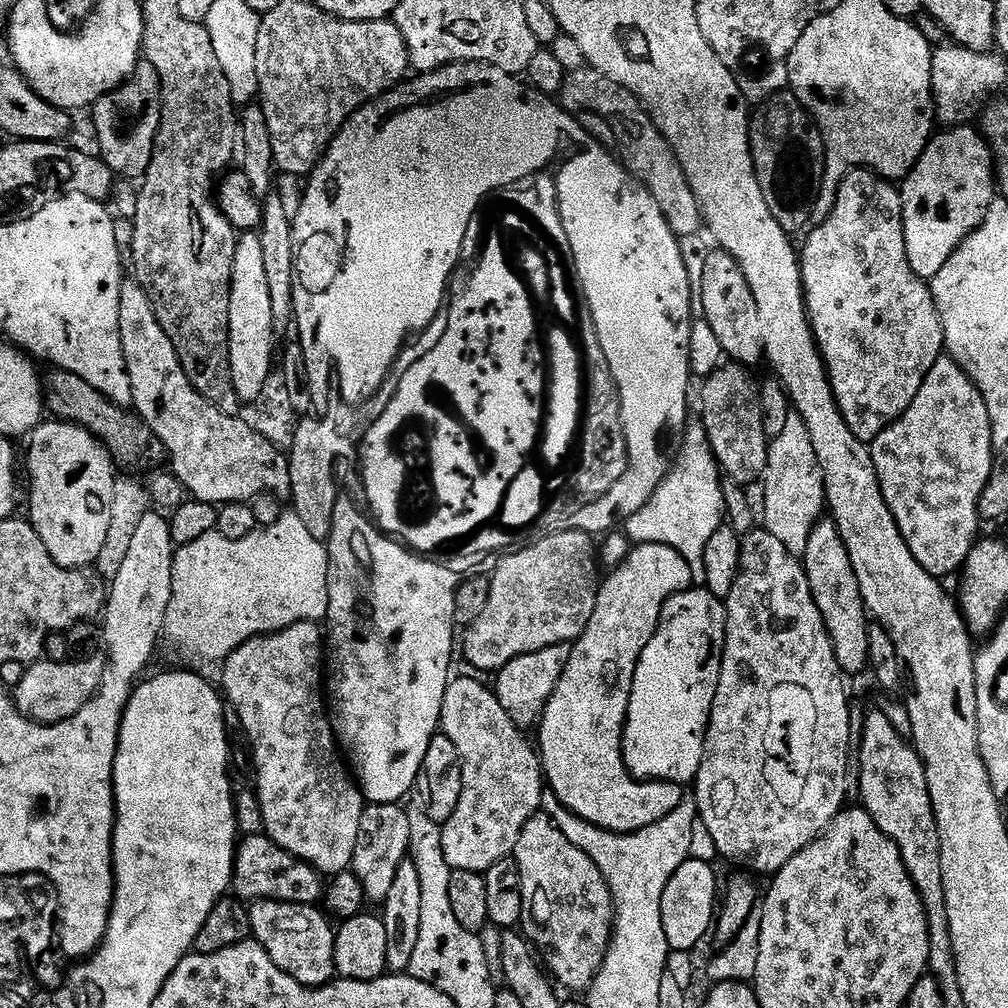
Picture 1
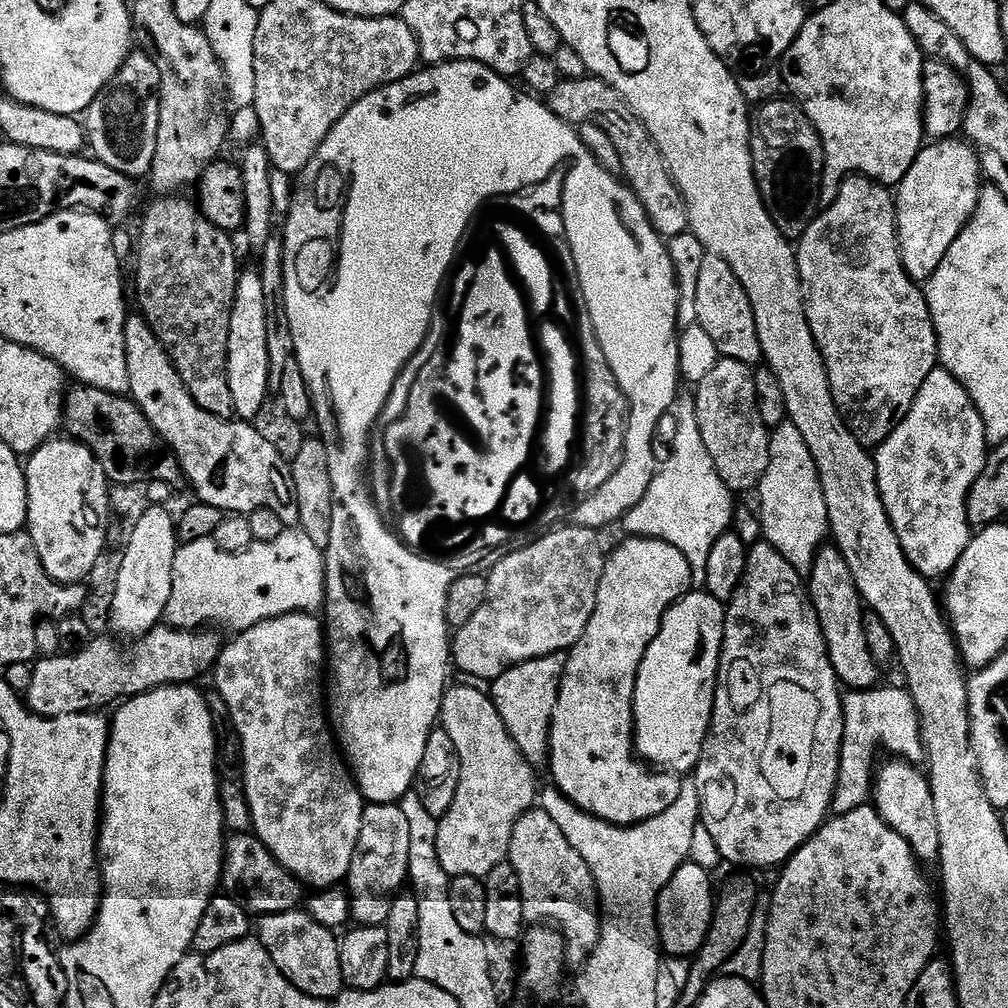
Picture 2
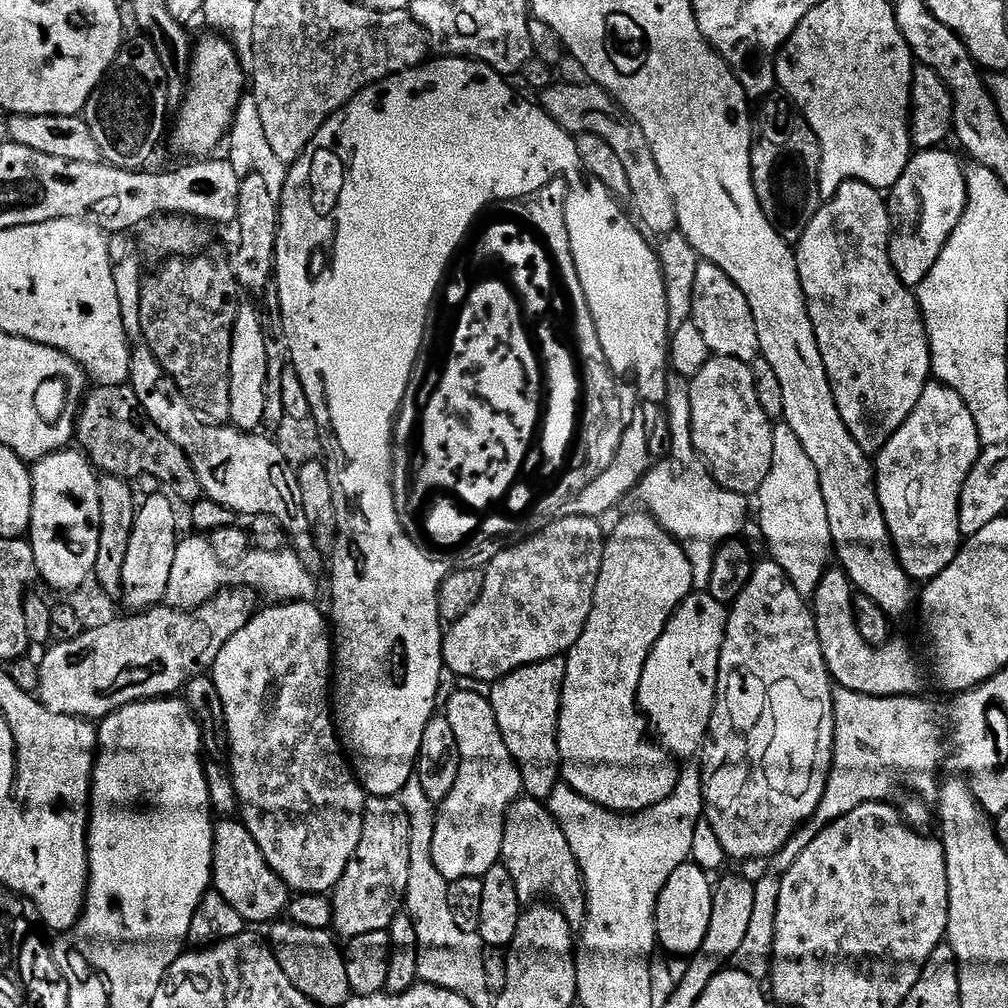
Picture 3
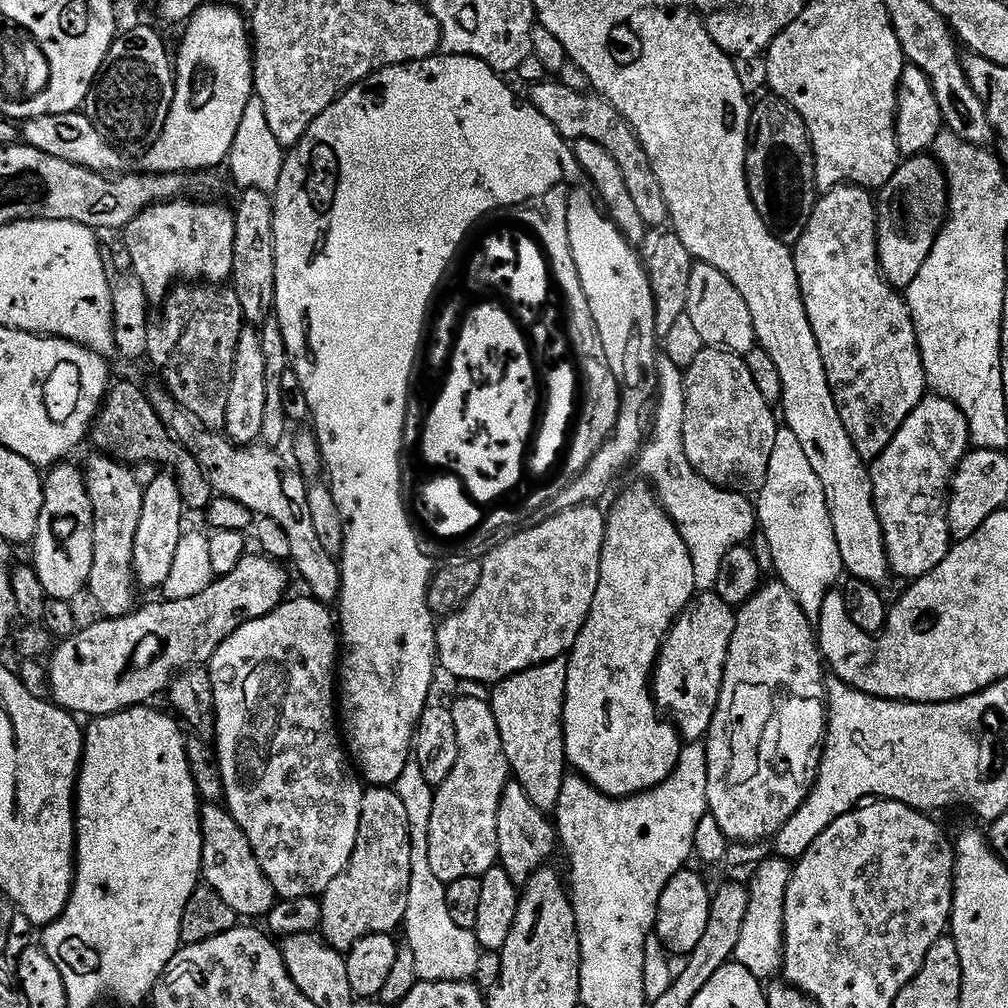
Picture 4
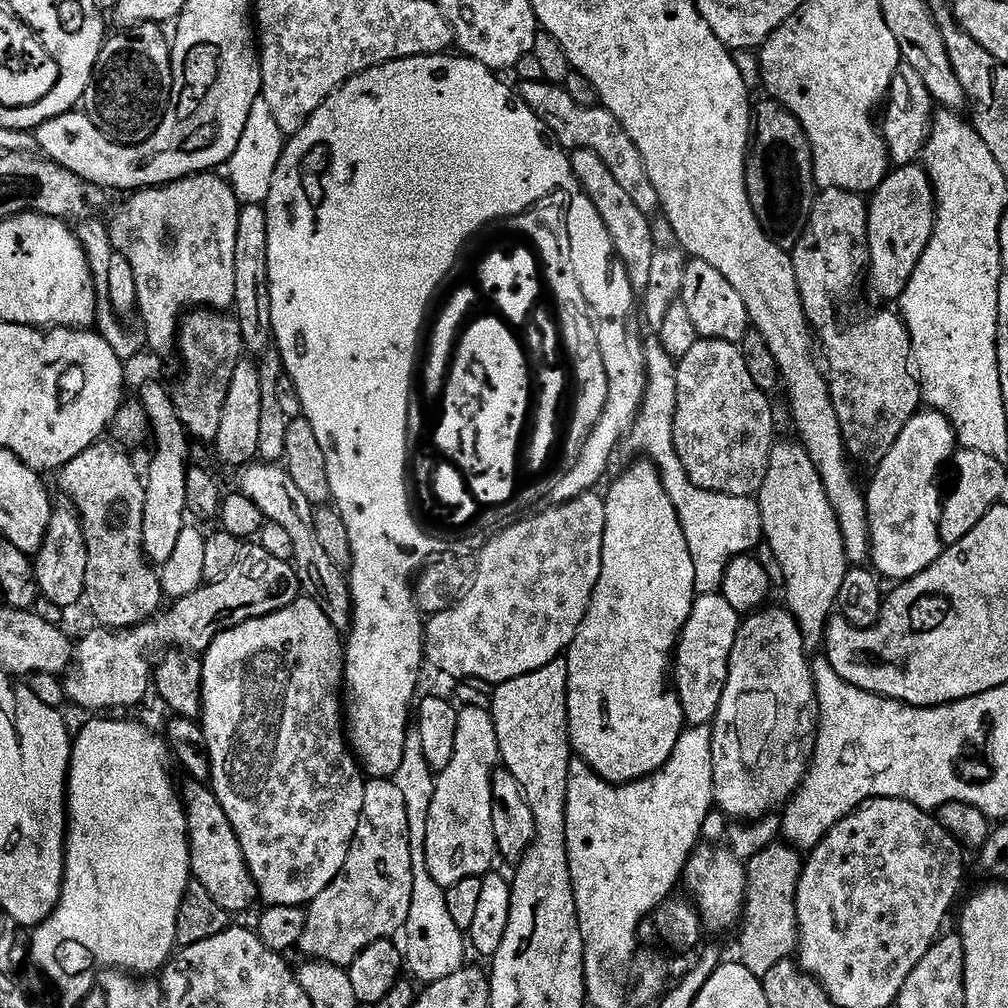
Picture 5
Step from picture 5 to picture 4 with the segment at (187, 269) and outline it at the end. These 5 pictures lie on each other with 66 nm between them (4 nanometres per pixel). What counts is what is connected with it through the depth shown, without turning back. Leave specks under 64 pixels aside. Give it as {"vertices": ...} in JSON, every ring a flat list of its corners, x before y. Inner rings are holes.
{"vertices":[[181,198,171,200,169,204,156,204,138,214,138,218,134,218,134,222,130,222,127,228,123,229,122,241,126,249,130,250,133,259,131,271,140,279,139,287,144,290,149,301,163,301,180,281,220,286,231,277,234,266,234,212,231,207,223,208,216,203,220,202,197,202]]}

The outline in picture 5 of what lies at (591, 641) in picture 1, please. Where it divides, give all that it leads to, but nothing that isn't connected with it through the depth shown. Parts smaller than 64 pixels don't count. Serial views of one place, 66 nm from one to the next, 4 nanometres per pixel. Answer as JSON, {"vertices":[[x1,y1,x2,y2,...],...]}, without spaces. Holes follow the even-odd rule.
{"vertices":[[640,458,637,464,632,464,616,481,612,484,612,489,606,492,604,496,604,505,606,506,606,530,604,531,604,545,602,546,602,570,600,571,600,577,598,578,598,586,594,586,594,594,592,595,592,601,590,606,586,610,586,618,580,623,580,629,578,634,573,638,572,645,568,647,566,653,566,659,568,662,568,737,572,740,573,753,579,759,586,761,589,766,595,770,598,775,606,782,611,784,629,784,635,780,641,780,646,778,650,774,654,774,662,766,666,766,666,762,670,758,670,754,674,754,674,746,678,746,678,738,684,732,686,727,686,721,684,718,684,711,680,705,680,698,676,695,675,691,670,690,670,673,674,668,674,653,676,651,676,642,680,638,680,631,686,626,686,622,690,618,690,610,692,609,692,603,696,601,697,591,694,586,694,558,690,558,690,546,686,546,686,534,682,534,682,522,678,518,678,514,674,510,674,506,670,502,670,494,666,494,666,490,662,486,662,478,660,472,656,469,655,464,647,458]]}

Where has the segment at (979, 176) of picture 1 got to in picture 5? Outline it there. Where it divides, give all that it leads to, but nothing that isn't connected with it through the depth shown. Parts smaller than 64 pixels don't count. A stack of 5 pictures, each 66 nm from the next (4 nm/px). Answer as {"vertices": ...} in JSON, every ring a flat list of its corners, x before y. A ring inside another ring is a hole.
{"vertices":[[919,163,893,167,885,180,876,187,868,200,868,266,866,280,872,283,872,292,884,300,899,301,906,290,936,225,936,193,927,172]]}

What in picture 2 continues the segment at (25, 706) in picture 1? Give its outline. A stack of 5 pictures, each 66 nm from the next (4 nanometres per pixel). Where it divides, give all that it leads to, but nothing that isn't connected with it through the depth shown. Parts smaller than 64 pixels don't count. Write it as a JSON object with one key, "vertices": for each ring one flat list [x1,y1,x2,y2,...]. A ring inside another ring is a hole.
{"vertices":[[157,626,133,643,136,645,133,646,129,656,124,656,123,650,107,635,97,635,84,647,71,654,45,656,37,659,31,669,33,670,32,681,28,684,26,703,37,716,65,716,66,714,104,710,107,704,115,705,125,698,140,696,144,692,163,688,165,684,190,684,199,681,199,676,207,668,209,671,220,657,222,640,219,640,212,632,215,631]]}

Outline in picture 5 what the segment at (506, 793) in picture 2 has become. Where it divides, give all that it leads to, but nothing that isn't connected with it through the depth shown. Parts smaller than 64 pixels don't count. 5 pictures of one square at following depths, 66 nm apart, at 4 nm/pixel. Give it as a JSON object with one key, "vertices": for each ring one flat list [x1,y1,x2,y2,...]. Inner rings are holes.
{"vertices":[[487,707,484,708,463,708,458,711,458,734,454,738,454,758,450,758,450,766,446,766,446,770,442,770,436,776,436,785,434,786,434,802,430,802,430,822,426,822,426,866,430,870,430,878,434,878,434,882,438,882,438,886,445,890,453,888,458,882,462,882,471,876,479,876,481,878,493,871,494,865,497,863,498,853,496,843,494,842,494,806,492,805,492,774,496,771,501,763,500,747,498,746,498,734,496,727,492,721,491,711]]}

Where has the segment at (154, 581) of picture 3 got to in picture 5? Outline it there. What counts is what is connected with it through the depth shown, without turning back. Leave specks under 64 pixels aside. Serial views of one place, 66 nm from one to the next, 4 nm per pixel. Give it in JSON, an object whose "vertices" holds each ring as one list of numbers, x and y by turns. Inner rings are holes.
{"vertices":[[152,380,149,384,142,385,138,399,148,415,148,427,154,444,156,440,150,462,150,474,144,485,146,502,142,522,142,542,144,555,149,561,153,565,163,566,170,558,170,554,174,554,174,546,178,546,178,534,182,534,182,530,186,527,190,437,180,420,173,393,167,392,158,381]]}

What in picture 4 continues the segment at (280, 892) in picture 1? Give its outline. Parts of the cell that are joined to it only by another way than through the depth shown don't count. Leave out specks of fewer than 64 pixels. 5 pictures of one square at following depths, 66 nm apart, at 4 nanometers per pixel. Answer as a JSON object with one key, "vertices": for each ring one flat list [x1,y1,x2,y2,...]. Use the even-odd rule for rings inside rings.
{"vertices":[[219,803,203,805,202,823,204,826,204,857,200,871,203,883,212,888,214,894,218,894,218,898,222,898,222,902,226,902,226,906,230,906,230,910,236,912,237,917,267,917,271,909,275,907,278,897,270,878,266,878,266,874,262,874,262,866,258,866,258,858,254,858,254,850,250,846,246,834,242,834,242,826,238,826,238,822,234,822,234,818,228,813,227,807,221,806]]}

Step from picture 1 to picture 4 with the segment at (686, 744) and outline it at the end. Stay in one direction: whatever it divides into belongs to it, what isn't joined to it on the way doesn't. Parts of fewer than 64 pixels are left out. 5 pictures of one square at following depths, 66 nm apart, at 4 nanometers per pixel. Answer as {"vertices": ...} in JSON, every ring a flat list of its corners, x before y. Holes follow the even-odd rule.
{"vertices":[[714,590,700,592,676,617,668,635,664,637,650,687,657,709,670,717,685,741,700,742,707,737,718,706,726,654,735,625,733,605,722,602]]}

